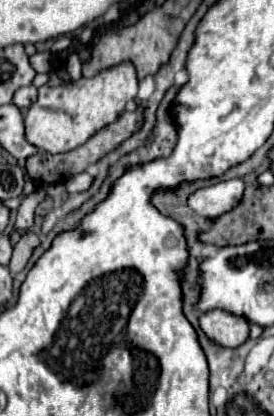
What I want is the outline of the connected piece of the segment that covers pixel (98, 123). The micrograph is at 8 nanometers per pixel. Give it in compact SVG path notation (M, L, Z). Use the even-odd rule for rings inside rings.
M121 63L101 71L93 79L81 77L75 83L39 89L39 99L25 115L25 137L37 149L47 153L65 153L81 147L93 133L117 121L125 109L137 99L137 73L131 63Z

